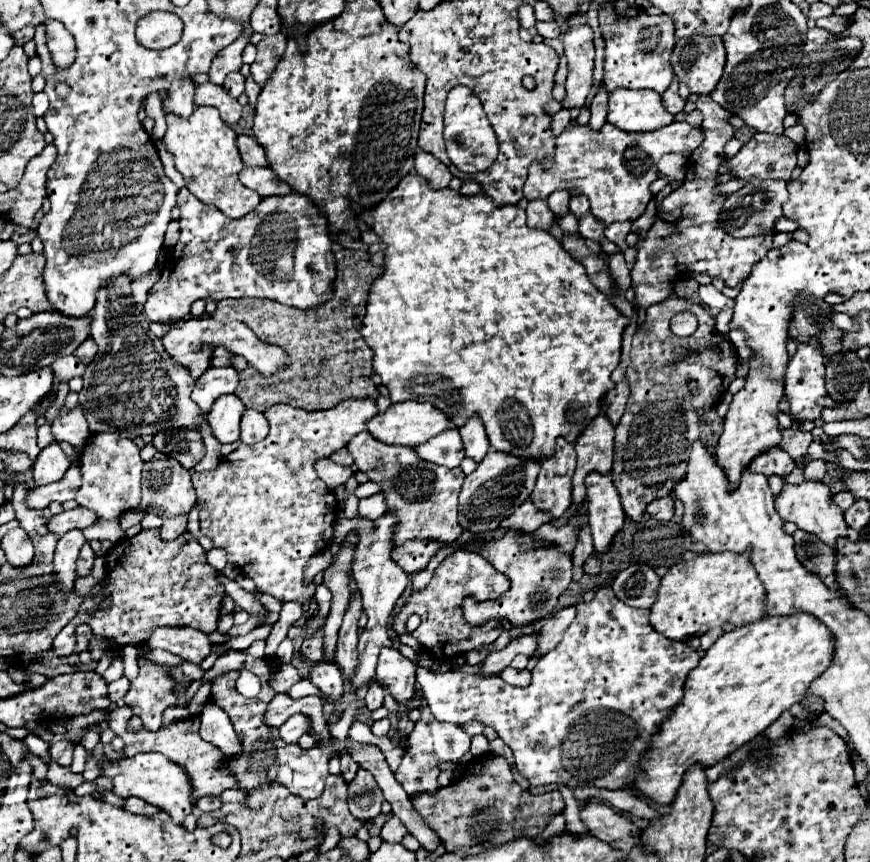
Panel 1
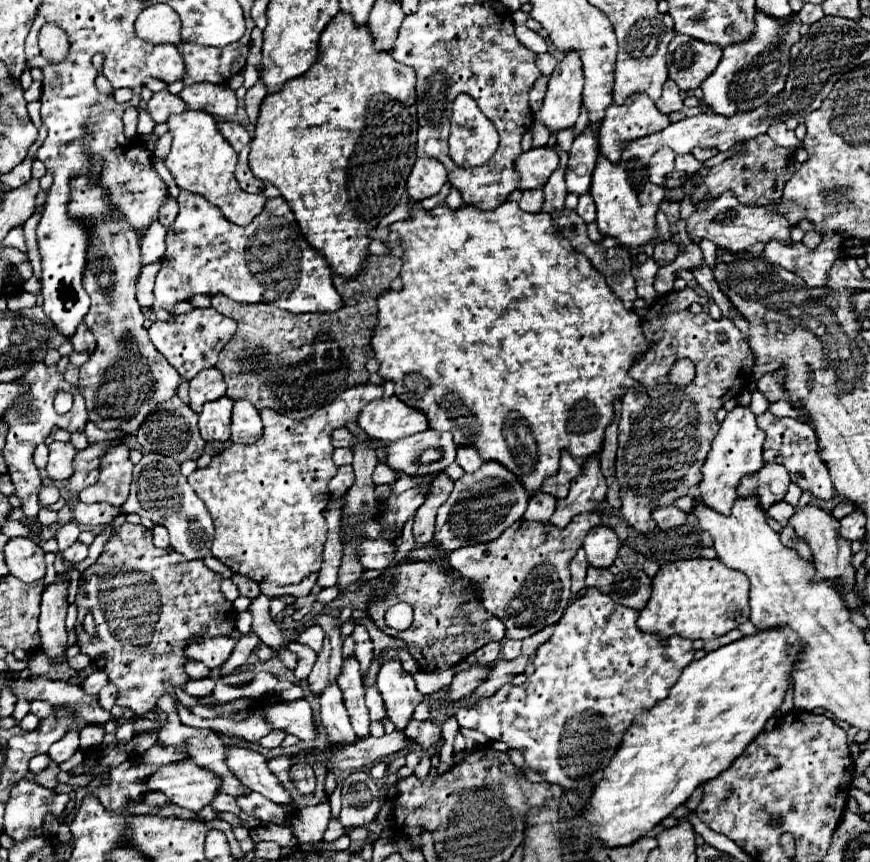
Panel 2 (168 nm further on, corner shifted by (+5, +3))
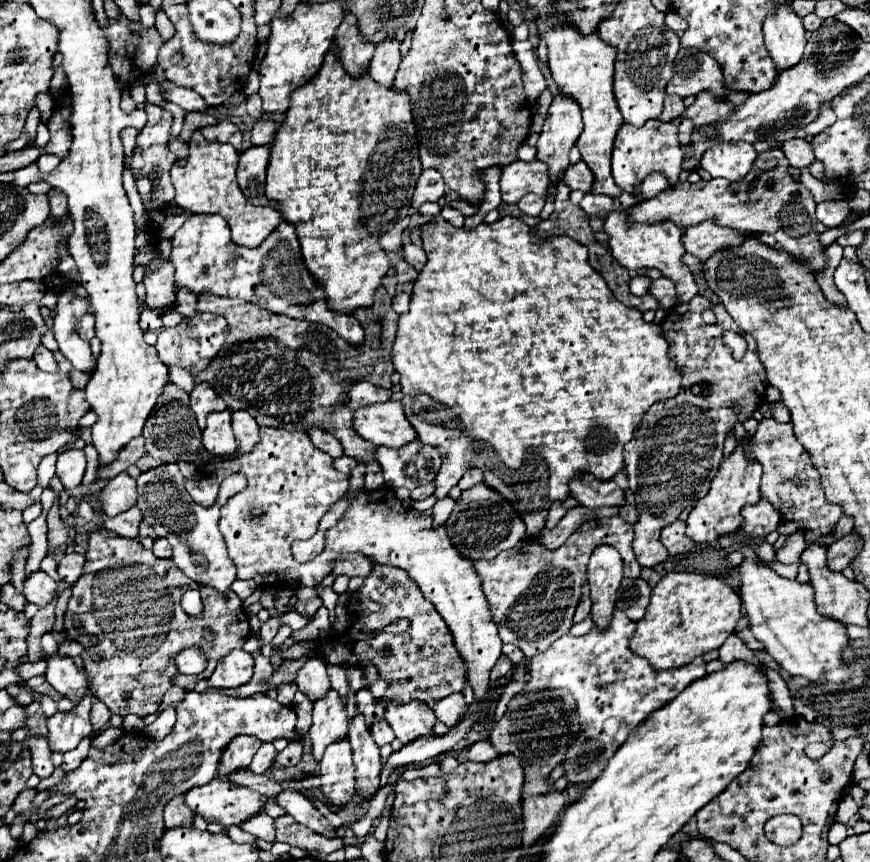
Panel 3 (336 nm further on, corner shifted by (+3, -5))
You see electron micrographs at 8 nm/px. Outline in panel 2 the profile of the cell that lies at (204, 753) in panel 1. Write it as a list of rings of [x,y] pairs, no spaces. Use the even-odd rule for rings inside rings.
[[[165,695],[165,697],[159,701],[159,707],[161,707],[161,709],[165,711],[165,715],[167,715],[165,723],[161,725],[161,723],[153,723],[153,721],[149,721],[149,719],[135,719],[135,721],[133,721],[133,731],[135,731],[137,735],[141,735],[141,733],[145,733],[145,731],[147,731],[147,733],[157,733],[157,743],[163,743],[165,747],[171,745],[171,747],[175,747],[177,751],[183,751],[189,761],[195,761],[199,767],[209,769],[211,773],[219,775],[219,779],[221,779],[219,791],[221,791],[221,793],[239,797],[239,795],[243,795],[245,791],[249,791],[247,787],[241,785],[241,781],[239,781],[235,775],[229,773],[229,769],[227,769],[227,765],[225,765],[225,745],[223,745],[223,741],[217,737],[215,731],[211,731],[211,729],[193,729],[193,727],[183,725],[183,723],[179,721],[179,717],[177,717],[177,709],[175,709],[175,705],[173,705],[173,697],[169,697],[169,695]]]

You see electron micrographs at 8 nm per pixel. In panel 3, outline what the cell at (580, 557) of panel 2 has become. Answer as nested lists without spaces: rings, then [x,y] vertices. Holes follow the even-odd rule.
[[[585,587],[583,597],[581,597],[581,601],[579,601],[579,607],[577,607],[577,611],[575,611],[575,623],[583,621],[583,619],[589,615],[589,611],[591,611],[591,599],[589,599],[589,591],[587,591],[587,587]]]

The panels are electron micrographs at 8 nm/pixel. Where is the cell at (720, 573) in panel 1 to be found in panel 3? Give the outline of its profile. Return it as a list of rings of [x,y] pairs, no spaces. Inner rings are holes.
[[[669,573],[651,593],[645,617],[637,623],[629,649],[645,657],[653,669],[671,669],[691,663],[707,651],[719,649],[741,619],[739,595],[719,577],[701,573]]]

